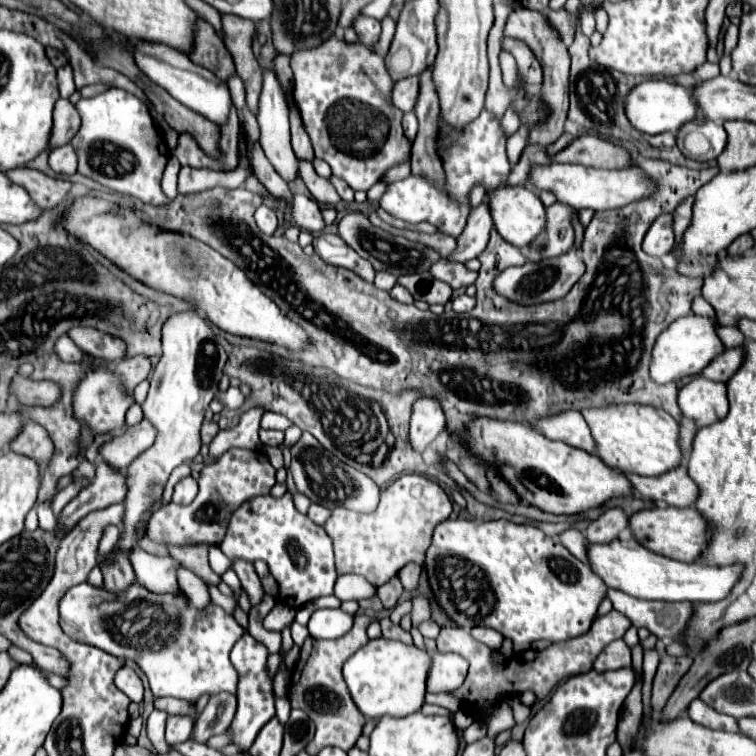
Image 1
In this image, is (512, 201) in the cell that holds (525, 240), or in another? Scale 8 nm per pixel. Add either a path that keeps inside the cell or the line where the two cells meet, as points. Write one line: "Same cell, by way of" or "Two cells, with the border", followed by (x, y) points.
Same cell, by way of (520, 221)

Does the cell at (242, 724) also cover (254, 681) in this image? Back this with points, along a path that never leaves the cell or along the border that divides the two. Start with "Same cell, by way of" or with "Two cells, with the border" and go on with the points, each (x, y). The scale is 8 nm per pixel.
Same cell, by way of (242, 693)

